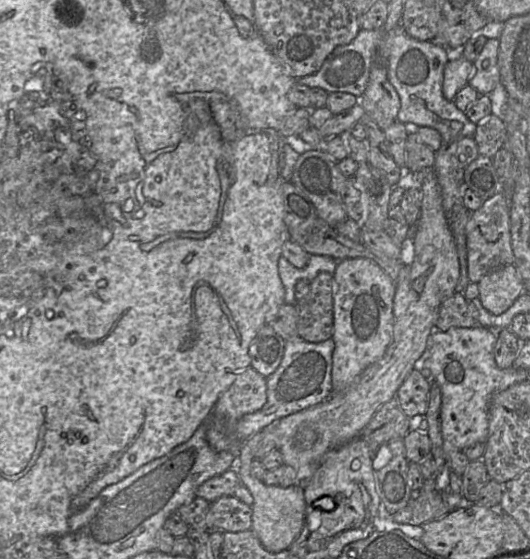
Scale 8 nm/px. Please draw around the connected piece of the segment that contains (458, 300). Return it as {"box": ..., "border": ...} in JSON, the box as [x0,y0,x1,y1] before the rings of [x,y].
{"box":[435,292,480,332],"border":[[[455,292],[440,306],[435,329],[445,332],[450,328],[474,328],[480,326],[468,308],[462,293]]]}

